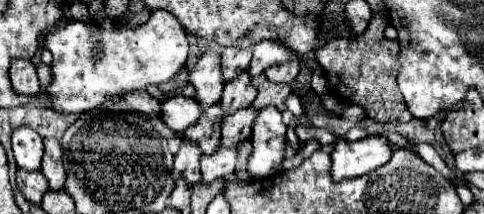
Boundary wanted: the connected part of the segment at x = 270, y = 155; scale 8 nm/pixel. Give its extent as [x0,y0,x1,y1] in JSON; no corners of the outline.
[248,105,286,179]

